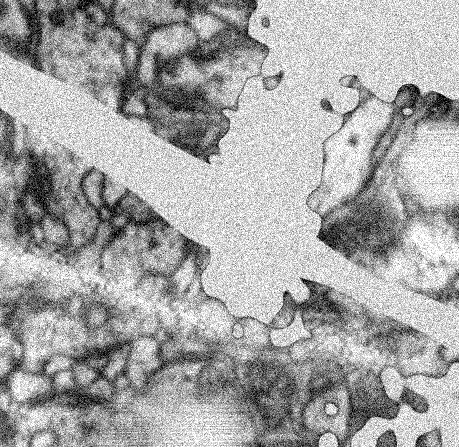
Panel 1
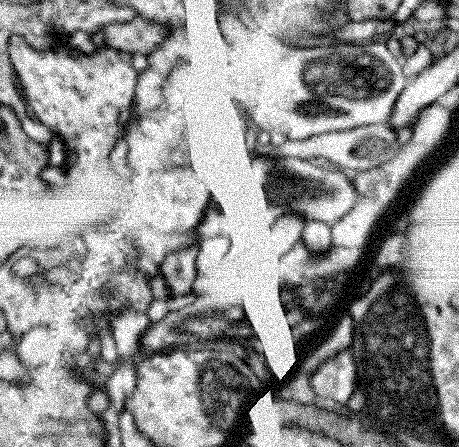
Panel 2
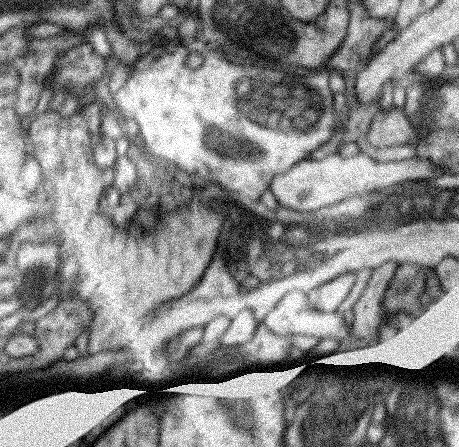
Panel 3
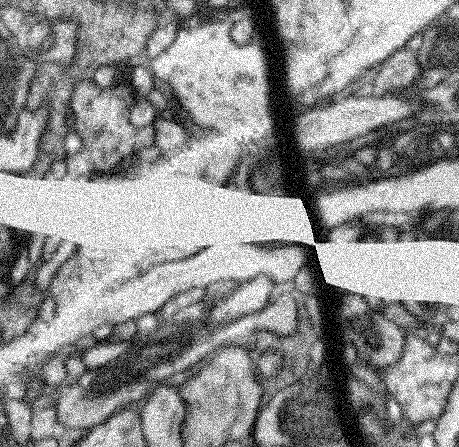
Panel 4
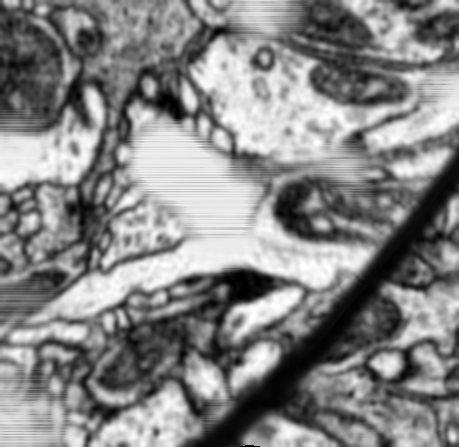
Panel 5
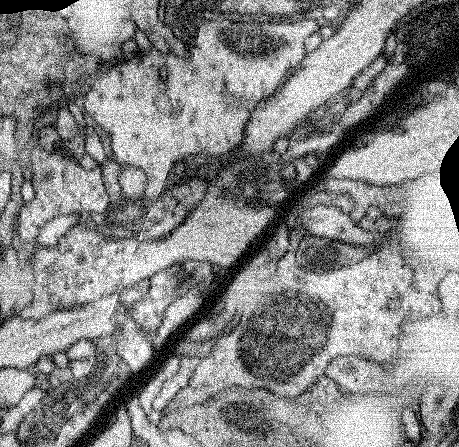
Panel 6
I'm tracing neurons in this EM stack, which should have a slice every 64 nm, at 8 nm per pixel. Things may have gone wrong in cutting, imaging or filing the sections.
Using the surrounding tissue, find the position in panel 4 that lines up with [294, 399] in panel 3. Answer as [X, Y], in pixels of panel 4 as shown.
[278, 389]

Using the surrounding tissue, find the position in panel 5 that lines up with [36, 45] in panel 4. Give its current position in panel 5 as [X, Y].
[77, 49]

